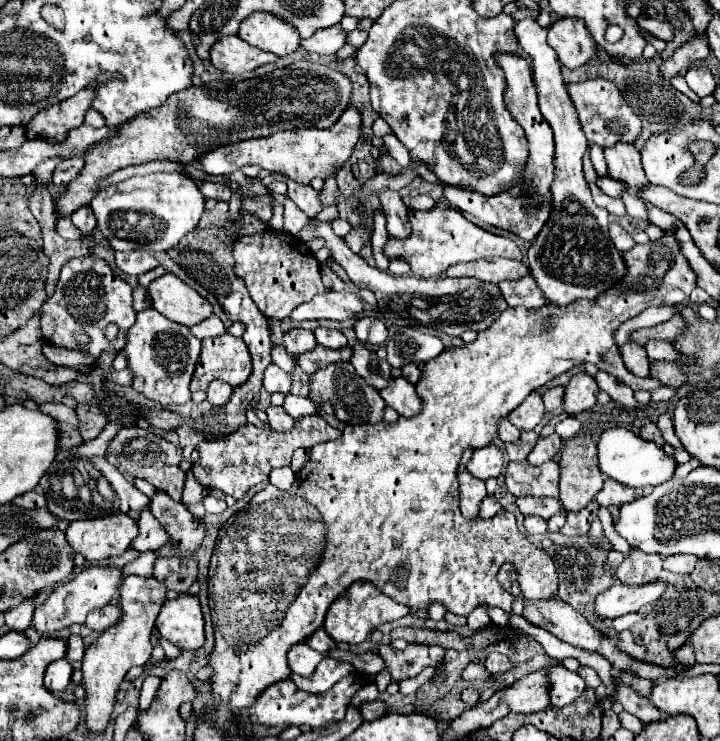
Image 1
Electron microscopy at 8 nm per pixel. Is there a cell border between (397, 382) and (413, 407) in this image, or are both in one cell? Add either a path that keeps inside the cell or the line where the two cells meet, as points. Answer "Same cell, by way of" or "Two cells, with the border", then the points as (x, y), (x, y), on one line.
Same cell, by way of (407, 395)

